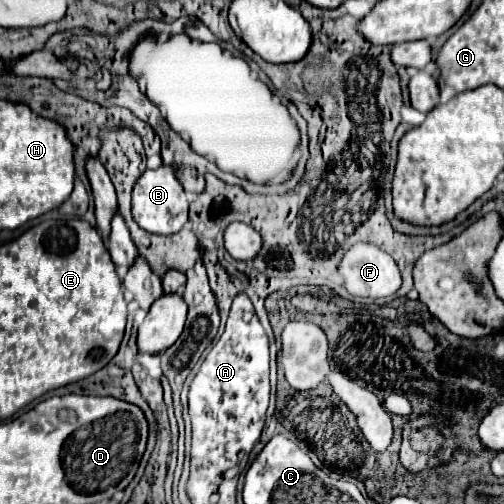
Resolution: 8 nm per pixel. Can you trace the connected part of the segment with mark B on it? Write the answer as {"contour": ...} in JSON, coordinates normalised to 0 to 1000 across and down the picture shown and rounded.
{"contour":[[[319,327],[308,339],[292,335],[276,351],[276,359],[264,375],[264,435],[280,454],[288,454],[296,462],[312,462],[312,466],[355,462],[359,450],[371,442],[371,423],[375,423],[375,403],[367,395],[363,371],[351,359],[339,331]]]}

